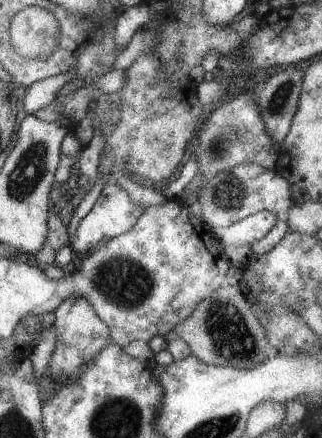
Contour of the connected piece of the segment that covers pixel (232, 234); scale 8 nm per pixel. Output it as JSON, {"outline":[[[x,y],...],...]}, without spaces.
{"outline":[[[259,211],[229,228],[213,229],[223,247],[225,245],[249,245],[263,239],[277,225],[280,217],[271,211]]]}

